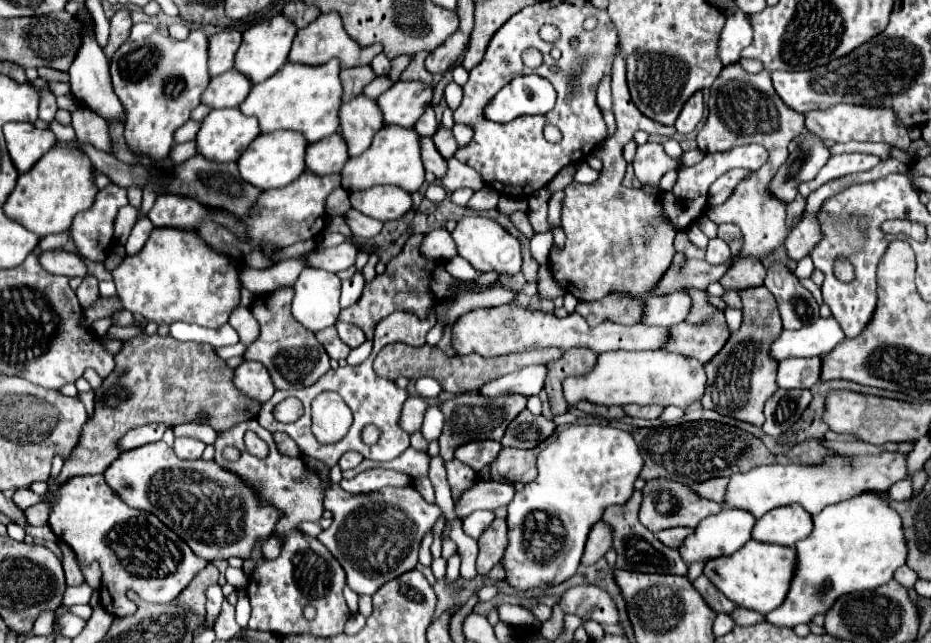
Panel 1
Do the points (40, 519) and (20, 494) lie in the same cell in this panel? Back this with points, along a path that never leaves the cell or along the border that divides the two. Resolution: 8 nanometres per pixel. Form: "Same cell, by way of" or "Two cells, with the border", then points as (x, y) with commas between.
Two cells, with the border (24, 512), (29, 507), (36, 505), (39, 501), (44, 501), (46, 498)

